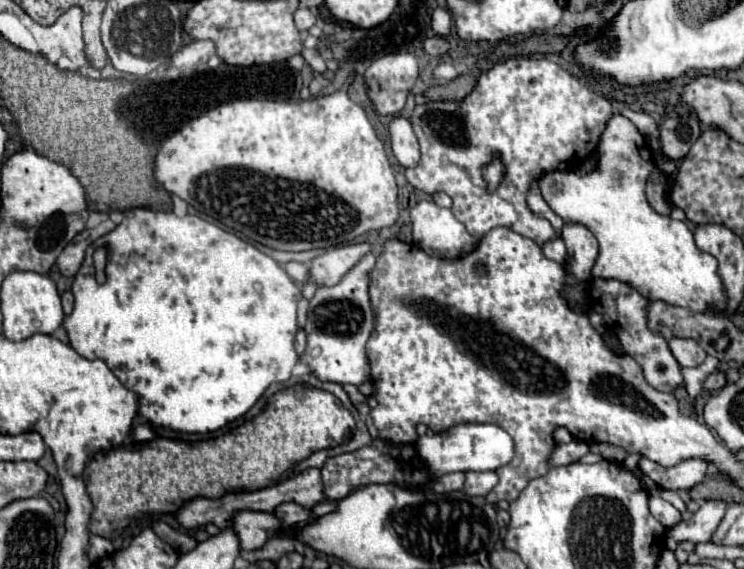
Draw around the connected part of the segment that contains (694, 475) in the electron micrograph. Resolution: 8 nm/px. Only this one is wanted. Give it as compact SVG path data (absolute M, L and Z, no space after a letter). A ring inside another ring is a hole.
M642 457L638 463L638 469L642 471L642 475L650 477L660 487L674 489L674 491L678 491L678 489L688 491L694 485L698 485L706 475L706 467L708 467L708 463L704 459L686 459L670 469L664 469L646 457Z

